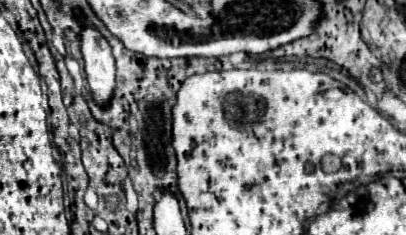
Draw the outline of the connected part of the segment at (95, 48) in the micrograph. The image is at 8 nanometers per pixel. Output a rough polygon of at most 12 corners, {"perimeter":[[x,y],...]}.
{"perimeter":[[82,30],[86,80],[98,106],[116,86],[114,56],[102,34]]}

